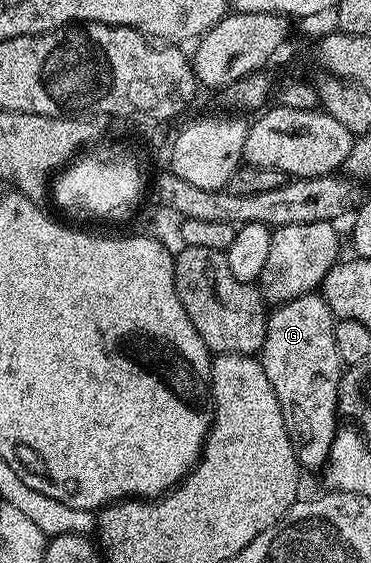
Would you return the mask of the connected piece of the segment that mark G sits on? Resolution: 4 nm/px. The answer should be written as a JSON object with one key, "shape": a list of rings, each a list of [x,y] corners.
{"shape":[[[317,292],[304,294],[290,302],[282,302],[274,310],[277,311],[269,314],[265,343],[261,345],[259,361],[263,372],[267,372],[267,380],[271,380],[271,388],[275,388],[275,396],[279,396],[293,449],[297,452],[297,461],[305,468],[321,468],[329,460],[331,446],[339,429],[337,389],[341,383],[343,363],[339,348],[335,348],[335,319],[331,308]]]}

